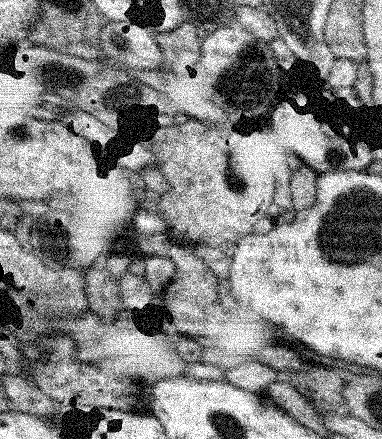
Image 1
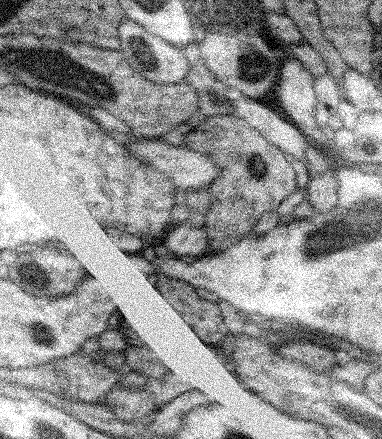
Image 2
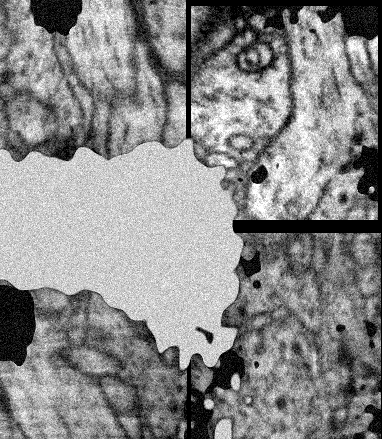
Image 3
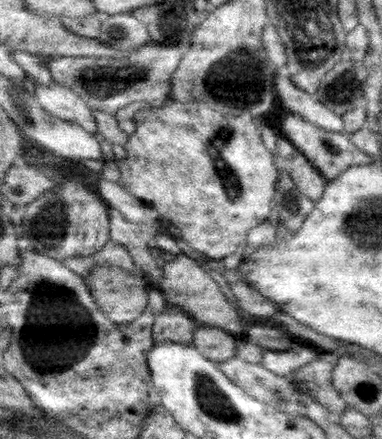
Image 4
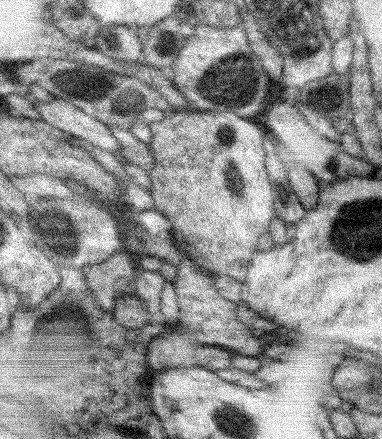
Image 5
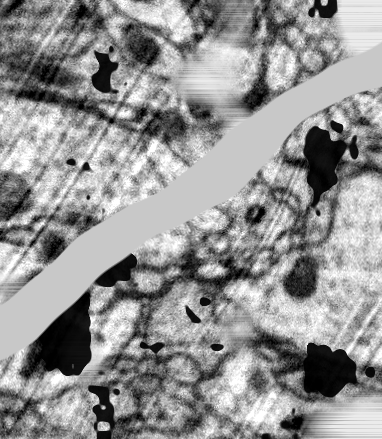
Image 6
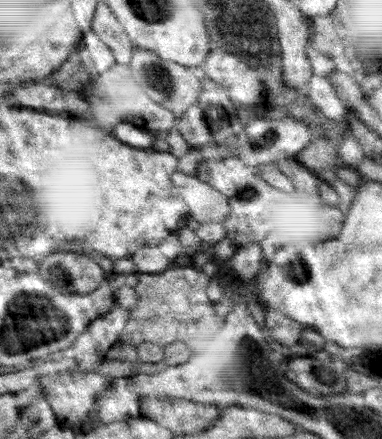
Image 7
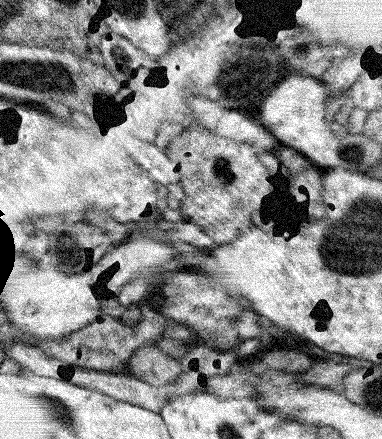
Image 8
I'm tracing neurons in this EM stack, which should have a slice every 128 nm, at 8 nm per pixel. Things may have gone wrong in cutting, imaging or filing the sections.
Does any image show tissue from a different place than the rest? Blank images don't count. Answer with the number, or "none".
3

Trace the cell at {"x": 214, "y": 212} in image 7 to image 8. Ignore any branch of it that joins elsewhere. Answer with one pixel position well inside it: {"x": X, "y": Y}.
{"x": 164, "y": 172}

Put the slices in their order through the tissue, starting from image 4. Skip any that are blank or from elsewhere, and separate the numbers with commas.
4, 5, 1, 8, 2, 6, 7

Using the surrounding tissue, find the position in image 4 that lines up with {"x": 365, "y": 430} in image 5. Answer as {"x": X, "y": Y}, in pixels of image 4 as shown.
{"x": 369, "y": 435}

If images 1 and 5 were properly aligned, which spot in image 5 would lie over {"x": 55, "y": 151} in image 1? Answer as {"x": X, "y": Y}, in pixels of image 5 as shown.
{"x": 53, "y": 148}

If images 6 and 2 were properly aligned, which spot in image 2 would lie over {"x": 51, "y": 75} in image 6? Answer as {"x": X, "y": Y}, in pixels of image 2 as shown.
{"x": 69, "y": 78}

